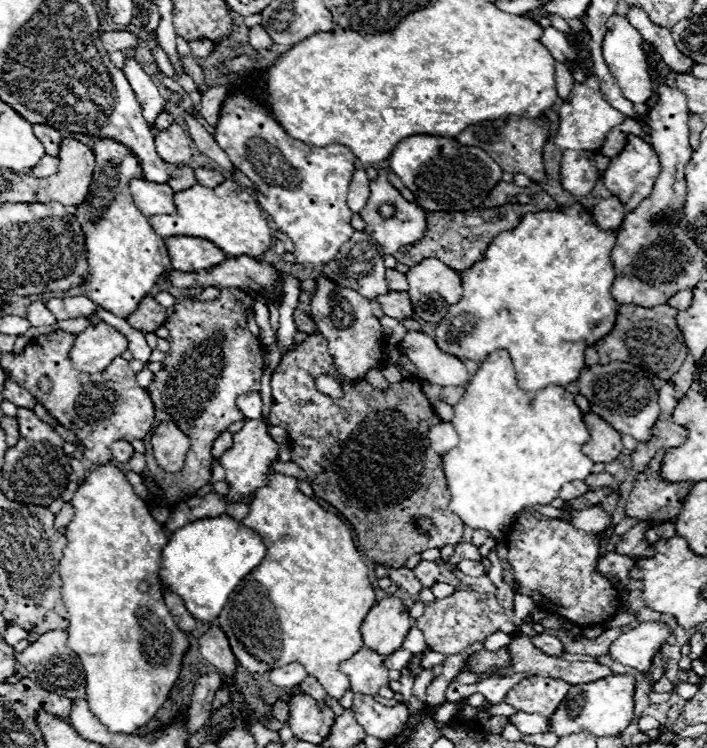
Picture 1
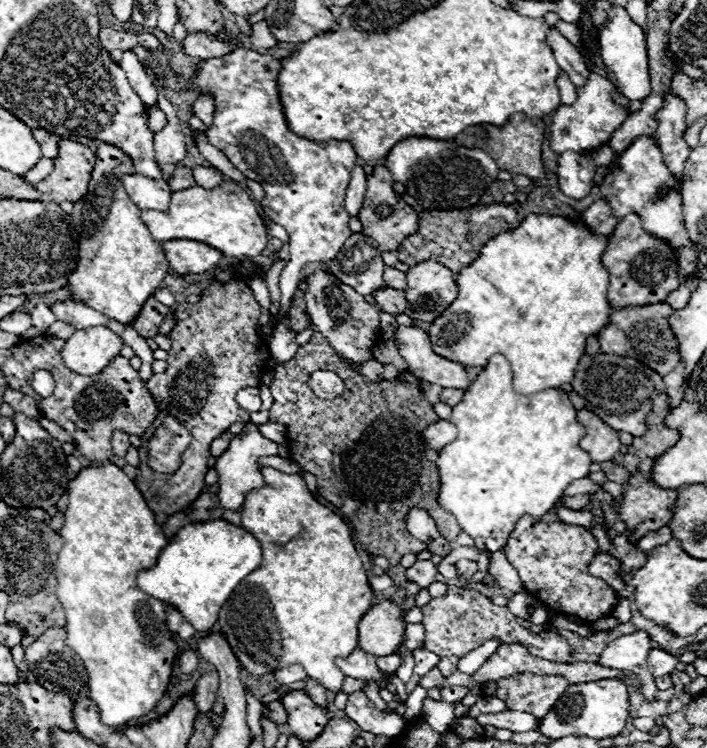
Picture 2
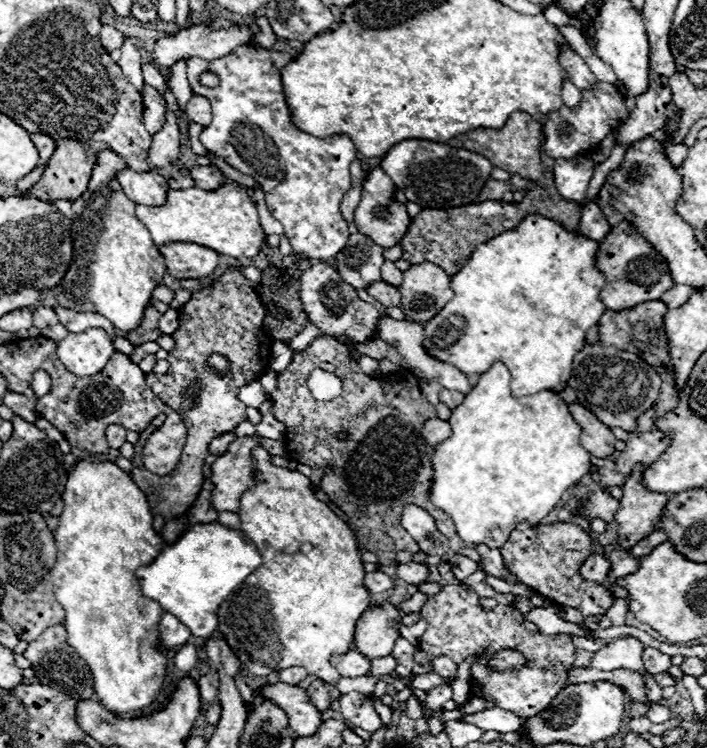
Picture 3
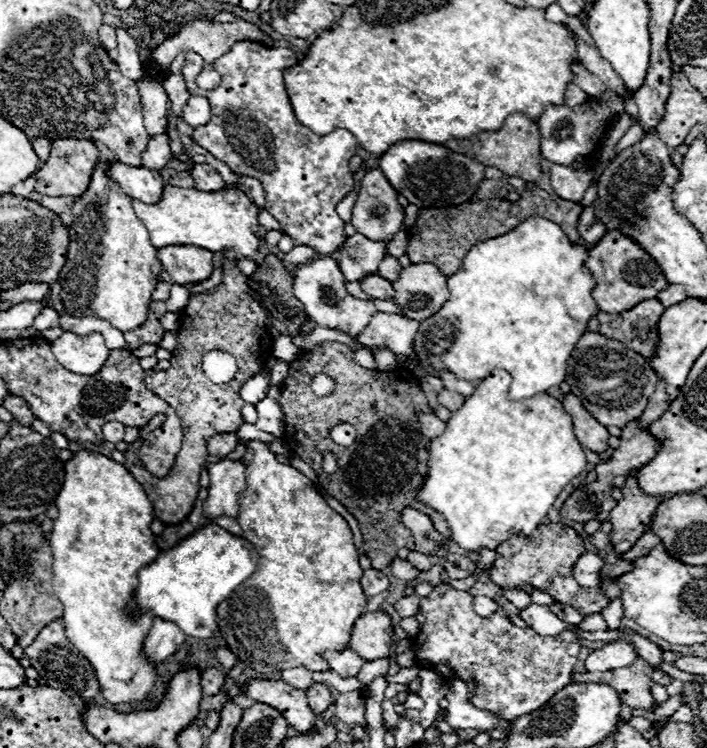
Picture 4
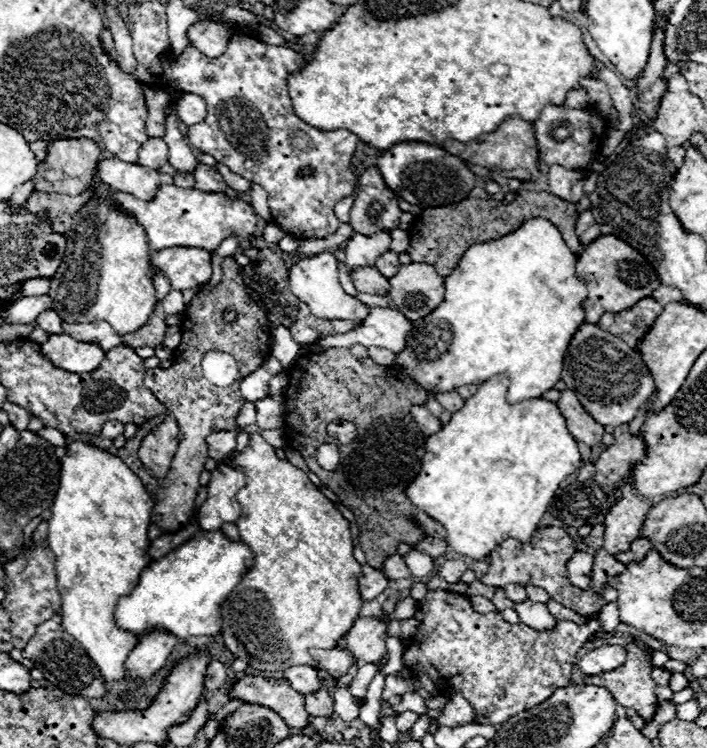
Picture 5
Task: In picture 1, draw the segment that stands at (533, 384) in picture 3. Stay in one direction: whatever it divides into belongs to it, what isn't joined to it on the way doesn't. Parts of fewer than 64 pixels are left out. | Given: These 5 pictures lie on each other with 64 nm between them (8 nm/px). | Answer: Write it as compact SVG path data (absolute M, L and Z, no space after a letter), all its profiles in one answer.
M574 202L572 206L564 206L562 210L548 210L548 212L534 212L534 214L526 212L520 218L520 224L514 230L502 232L500 236L496 236L496 240L492 240L492 244L488 246L486 256L484 256L482 262L476 262L472 268L462 272L462 288L464 288L462 300L448 310L448 316L444 316L444 320L438 322L436 338L434 338L436 344L440 348L444 348L444 352L448 352L452 356L458 356L458 358L464 356L464 358L478 360L478 362L482 362L492 350L506 348L510 352L510 356L512 356L512 362L514 362L514 368L516 368L516 374L518 374L518 386L524 388L526 392L536 392L536 390L542 390L544 386L550 386L550 384L566 386L566 384L576 382L580 378L582 368L584 368L586 348L590 344L596 344L598 340L602 340L606 336L606 332L612 330L612 324L616 322L616 316L618 316L618 310L620 310L620 304L610 294L610 284L616 278L614 266L610 262L610 252L612 252L612 246L616 242L616 236L618 236L618 230L598 228L594 218L592 218L592 212L588 208L584 208L582 204L578 204L578 202Z

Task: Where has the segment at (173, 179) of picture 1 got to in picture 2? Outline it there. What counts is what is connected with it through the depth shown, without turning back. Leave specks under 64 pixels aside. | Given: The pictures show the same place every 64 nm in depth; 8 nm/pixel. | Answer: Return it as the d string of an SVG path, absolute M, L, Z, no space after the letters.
M178 166L178 168L172 172L172 176L168 178L168 184L170 184L172 190L186 190L186 188L196 186L194 176L192 176L192 168Z

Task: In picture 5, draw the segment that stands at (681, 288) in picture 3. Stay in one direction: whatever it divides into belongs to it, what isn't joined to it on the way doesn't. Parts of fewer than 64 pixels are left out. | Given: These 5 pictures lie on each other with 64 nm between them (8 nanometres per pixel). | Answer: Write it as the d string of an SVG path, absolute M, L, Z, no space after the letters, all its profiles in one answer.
M662 285L660 288L654 291L652 298L660 304L660 306L666 306L670 302L679 302L682 300L681 291L677 288Z

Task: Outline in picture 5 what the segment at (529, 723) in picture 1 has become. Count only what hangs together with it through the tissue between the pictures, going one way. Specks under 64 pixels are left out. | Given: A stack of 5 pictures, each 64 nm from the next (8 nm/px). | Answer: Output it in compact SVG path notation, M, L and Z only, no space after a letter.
M457 690L450 691L447 697L447 704L442 710L440 718L432 718L432 724L438 726L466 726L466 724L478 724L478 714L470 706L470 702L462 696L462 692Z

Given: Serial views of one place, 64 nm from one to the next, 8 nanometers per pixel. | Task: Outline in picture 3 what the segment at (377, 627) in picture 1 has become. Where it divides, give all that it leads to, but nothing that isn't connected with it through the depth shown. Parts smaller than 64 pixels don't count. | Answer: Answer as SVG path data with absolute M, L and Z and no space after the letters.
M374 606L360 616L354 634L354 646L366 658L388 656L400 638L400 626L400 610L396 606Z

